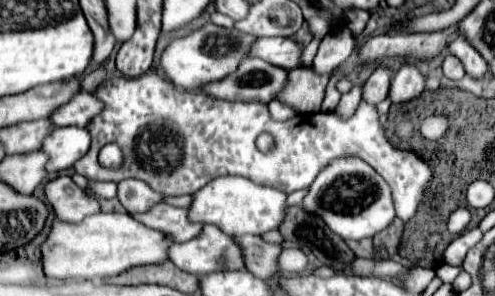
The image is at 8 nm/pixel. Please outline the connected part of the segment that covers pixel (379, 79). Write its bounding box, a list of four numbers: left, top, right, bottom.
[362,68,392,104]

